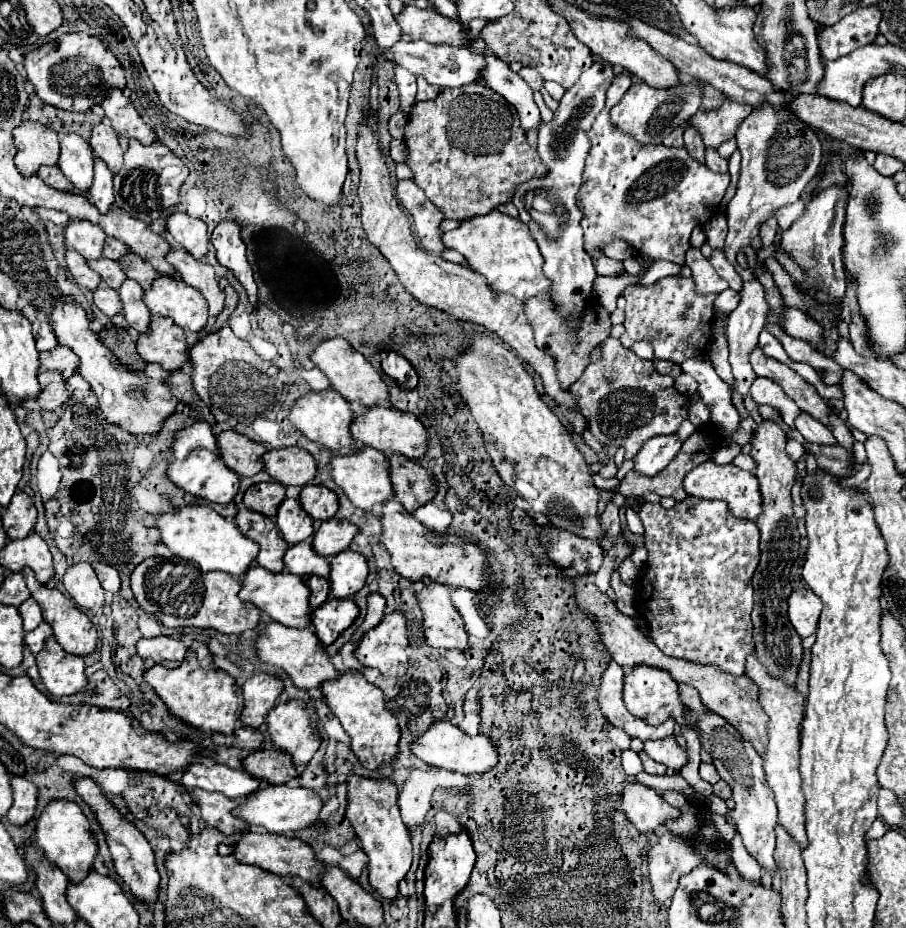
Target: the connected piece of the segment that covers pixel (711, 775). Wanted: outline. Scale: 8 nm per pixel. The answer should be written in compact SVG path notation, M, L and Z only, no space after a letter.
M701 762L699 765L699 774L704 781L708 781L710 785L714 785L714 783L718 783L720 781L720 775L716 773L716 769L714 769L714 765L712 763Z

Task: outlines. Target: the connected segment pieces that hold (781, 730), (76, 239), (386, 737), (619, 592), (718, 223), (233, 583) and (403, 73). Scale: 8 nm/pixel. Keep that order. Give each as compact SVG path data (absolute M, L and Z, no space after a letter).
M750 655L746 661L746 675L760 687L760 703L766 715L770 717L768 723L768 751L762 755L764 759L764 773L770 789L774 791L776 805L778 805L778 823L788 829L788 833L800 843L800 847L806 845L806 831L804 831L804 795L800 791L800 775L798 775L798 749L800 749L800 723L804 717L804 697L794 691L792 685L788 685L782 679L770 677L770 673L764 669L764 665L758 663L756 655Z
M70 221L66 227L66 245L76 249L84 259L102 257L106 233L90 221Z
M352 669L342 671L336 681L324 681L320 689L332 715L340 719L344 731L348 733L352 741L352 751L358 761L370 771L378 769L382 763L390 763L398 749L400 729L398 719L392 717L392 713L384 707L384 693L376 685L368 683L360 671Z
M618 569L612 571L610 587L614 589L614 593L616 593L616 597L618 597L618 611L624 613L624 615L630 615L630 617L638 617L636 605L634 605L634 593L636 593L636 591L634 591L634 587L622 583Z
M714 215L708 225L704 225L704 233L712 245L712 249L722 249L724 247L724 239L726 239L726 231L728 231L728 219L726 215Z
M180 557L144 559L132 571L130 583L142 611L154 615L164 627L200 627L238 635L246 629L256 629L260 623L260 609L238 599L240 583L232 575L220 571L204 573L196 563Z
M396 67L396 85L398 85L400 107L406 118L410 117L410 109L414 107L416 99L416 77L402 67Z

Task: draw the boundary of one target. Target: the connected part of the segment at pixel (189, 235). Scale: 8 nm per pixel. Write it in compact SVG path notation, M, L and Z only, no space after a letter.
M170 213L166 217L166 229L168 233L194 257L204 257L208 251L208 233L206 223L200 219L194 219L186 213Z

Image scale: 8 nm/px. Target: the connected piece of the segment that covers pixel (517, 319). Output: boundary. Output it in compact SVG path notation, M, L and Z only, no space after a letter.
M364 121L358 127L360 139L356 145L356 157L360 163L360 187L358 187L358 197L360 197L360 205L362 205L362 225L364 231L370 239L370 243L374 243L380 253L390 261L392 269L396 271L400 283L420 301L426 305L432 305L436 309L442 309L458 319L476 323L486 327L492 333L498 333L498 337L510 345L516 355L526 361L542 379L546 393L568 407L578 407L576 399L558 385L556 381L556 373L554 373L554 361L552 357L548 357L546 353L542 353L536 345L534 345L534 335L532 335L532 327L526 321L524 315L524 303L518 301L512 295L500 295L498 299L494 299L492 291L488 289L484 277L476 271L472 271L466 265L458 265L458 263L450 263L444 261L440 255L432 255L426 253L424 249L420 249L420 245L416 243L412 229L410 229L410 221L408 215L404 213L404 209L398 205L398 199L392 193L392 183L390 183L390 173L386 167L386 161L378 149L378 141L374 139L374 131L368 125L368 121Z

